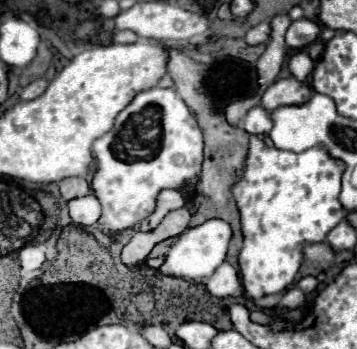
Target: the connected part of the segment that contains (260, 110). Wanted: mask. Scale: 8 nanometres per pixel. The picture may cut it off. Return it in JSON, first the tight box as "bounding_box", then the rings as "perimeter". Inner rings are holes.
{"bounding_box":[244,107,272,135],"perimeter":[[[252,107],[246,115],[244,129],[252,135],[268,135],[272,129],[272,119],[270,113],[264,107]]]}

